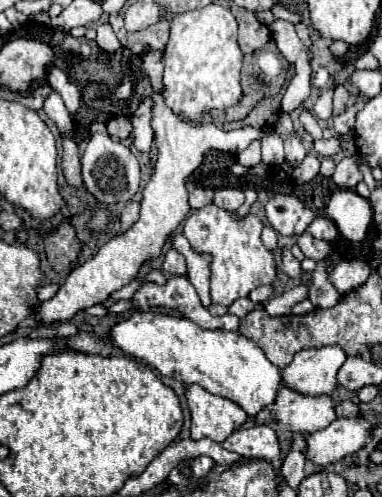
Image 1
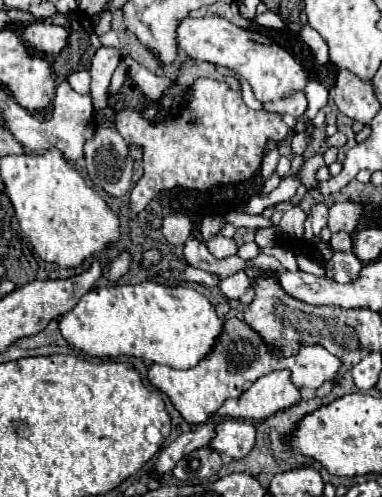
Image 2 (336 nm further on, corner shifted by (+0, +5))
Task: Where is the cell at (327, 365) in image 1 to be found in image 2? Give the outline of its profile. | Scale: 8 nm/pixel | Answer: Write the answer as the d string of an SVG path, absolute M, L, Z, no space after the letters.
M274 370L258 378L240 398L224 402L218 414L258 420L294 406L296 402L300 402L300 388L294 386L290 376L290 370Z

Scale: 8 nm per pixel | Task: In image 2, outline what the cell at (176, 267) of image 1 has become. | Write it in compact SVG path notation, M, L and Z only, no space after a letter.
M172 214L162 222L162 234L170 246L184 246L192 232L192 222L182 214Z

